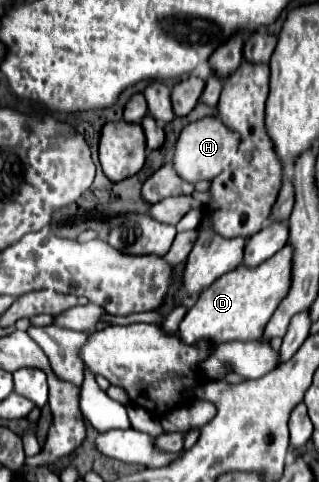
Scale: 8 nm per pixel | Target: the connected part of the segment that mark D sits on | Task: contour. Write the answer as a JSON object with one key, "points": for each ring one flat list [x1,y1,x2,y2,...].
{"points":[[287,243,279,253,275,253,261,265,239,265,219,277,199,295,197,303,187,311,185,319,179,325,181,339,189,345,201,339,209,339,211,343,221,345,227,341,253,341,261,337,267,321,291,289,291,263,293,247,291,243]]}

